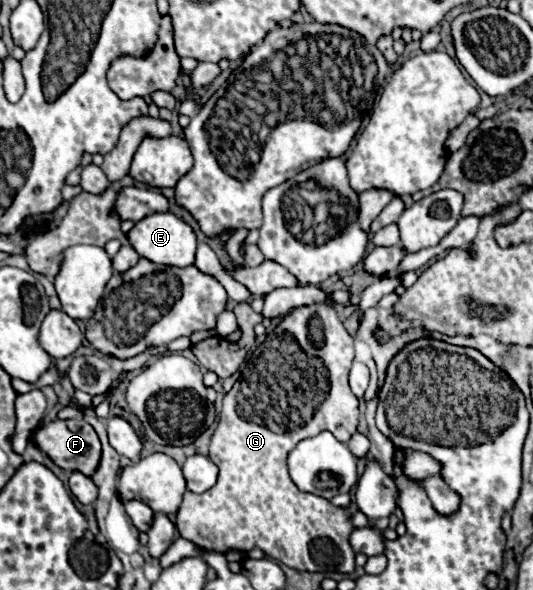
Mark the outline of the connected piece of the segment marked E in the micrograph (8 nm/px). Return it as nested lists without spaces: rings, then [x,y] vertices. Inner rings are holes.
[[[172,212],[150,214],[144,220],[136,222],[134,228],[128,232],[128,240],[130,240],[130,244],[134,246],[134,250],[140,256],[144,256],[144,258],[148,258],[148,260],[152,260],[156,264],[178,266],[178,268],[184,268],[184,266],[194,264],[196,246],[198,246],[198,240],[196,240],[194,230],[182,218],[178,218]]]

